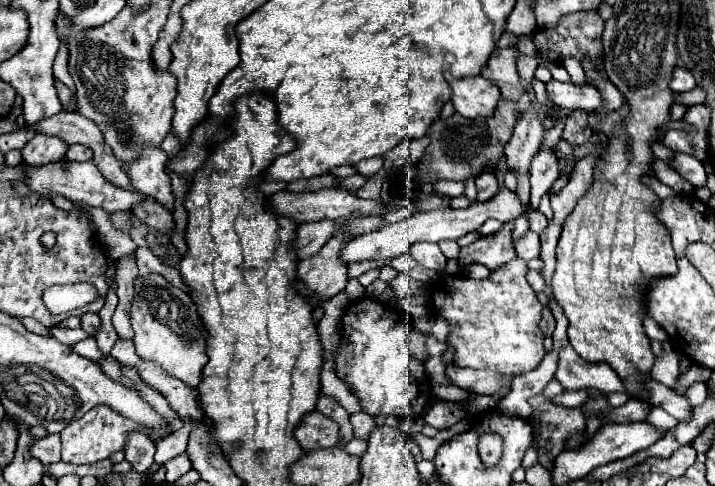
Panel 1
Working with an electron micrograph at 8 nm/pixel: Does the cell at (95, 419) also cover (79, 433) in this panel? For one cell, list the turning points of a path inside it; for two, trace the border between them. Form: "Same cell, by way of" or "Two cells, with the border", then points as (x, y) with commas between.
Same cell, by way of (92, 429)

